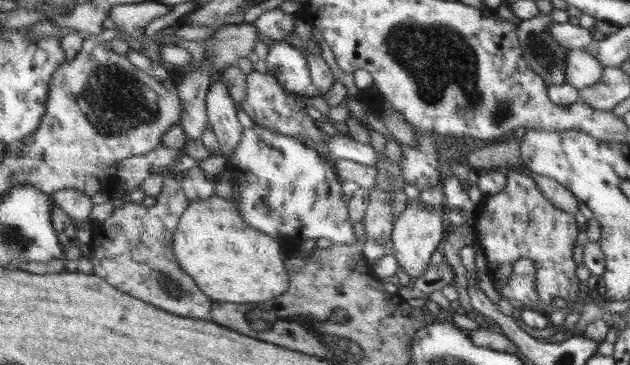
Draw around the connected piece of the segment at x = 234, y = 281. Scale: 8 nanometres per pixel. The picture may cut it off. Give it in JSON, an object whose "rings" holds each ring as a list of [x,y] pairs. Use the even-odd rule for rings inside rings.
{"rings":[[[218,195],[210,196],[205,200],[193,201],[180,216],[176,231],[174,232],[172,249],[179,263],[199,290],[215,300],[225,302],[263,302],[283,294],[289,288],[289,274],[283,264],[281,246],[284,243],[247,225],[240,217],[233,200],[227,200]]]}

